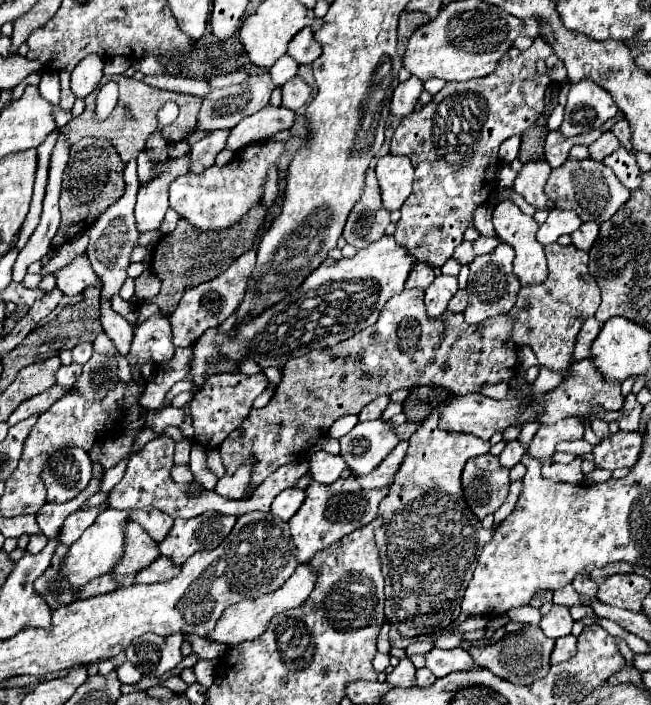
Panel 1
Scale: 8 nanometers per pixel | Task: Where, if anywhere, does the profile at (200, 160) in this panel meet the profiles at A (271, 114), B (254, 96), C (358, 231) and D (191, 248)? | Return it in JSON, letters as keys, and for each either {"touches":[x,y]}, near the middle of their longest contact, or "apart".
{"A":{"touches":[227,138]},"B":{"touches":[220,129]},"C":"apart","D":"apart"}

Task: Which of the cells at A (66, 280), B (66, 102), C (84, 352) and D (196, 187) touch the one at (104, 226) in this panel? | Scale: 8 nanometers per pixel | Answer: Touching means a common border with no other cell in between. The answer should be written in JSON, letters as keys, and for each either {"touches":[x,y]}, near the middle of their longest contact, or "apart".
{"A":{"touches":[91,265]},"B":"apart","C":"apart","D":"apart"}

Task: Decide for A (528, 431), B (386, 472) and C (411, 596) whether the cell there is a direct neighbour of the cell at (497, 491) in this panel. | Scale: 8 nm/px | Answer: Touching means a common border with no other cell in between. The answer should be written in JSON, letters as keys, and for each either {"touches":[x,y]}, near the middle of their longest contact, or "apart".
{"A":"apart","B":"apart","C":{"touches":[462,487]}}

